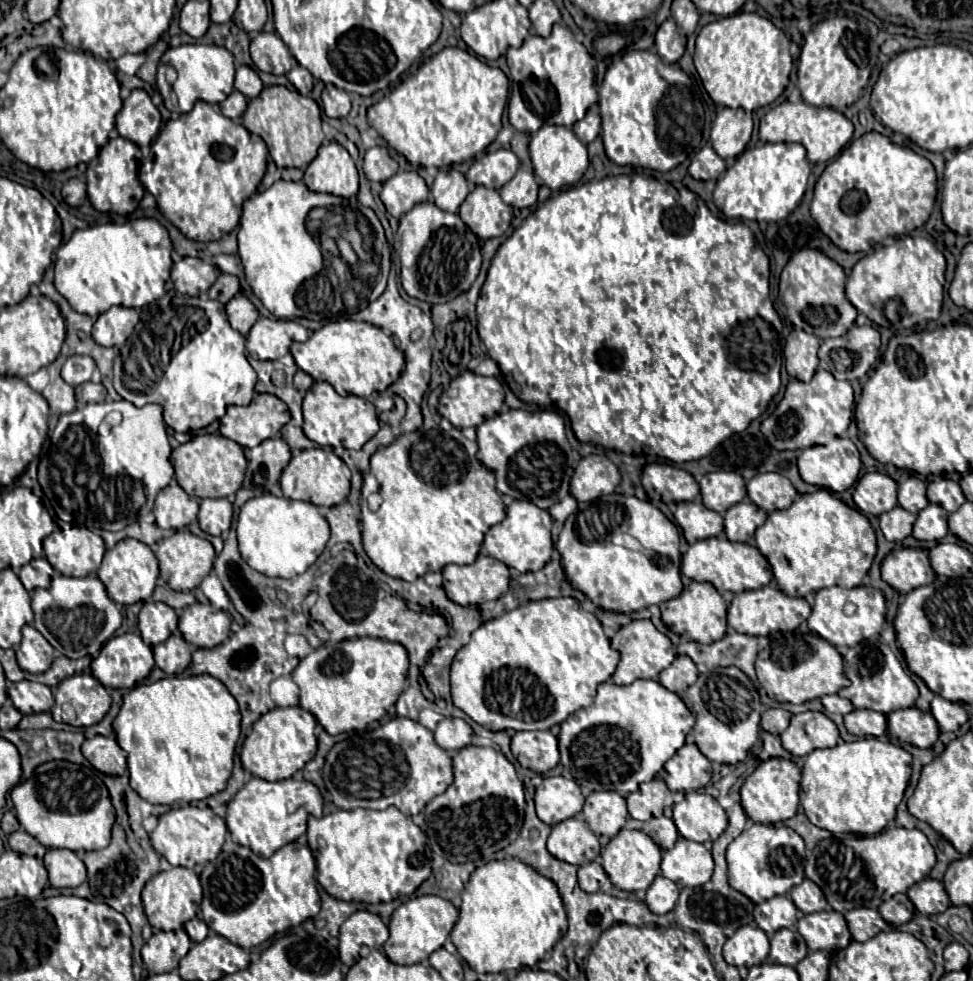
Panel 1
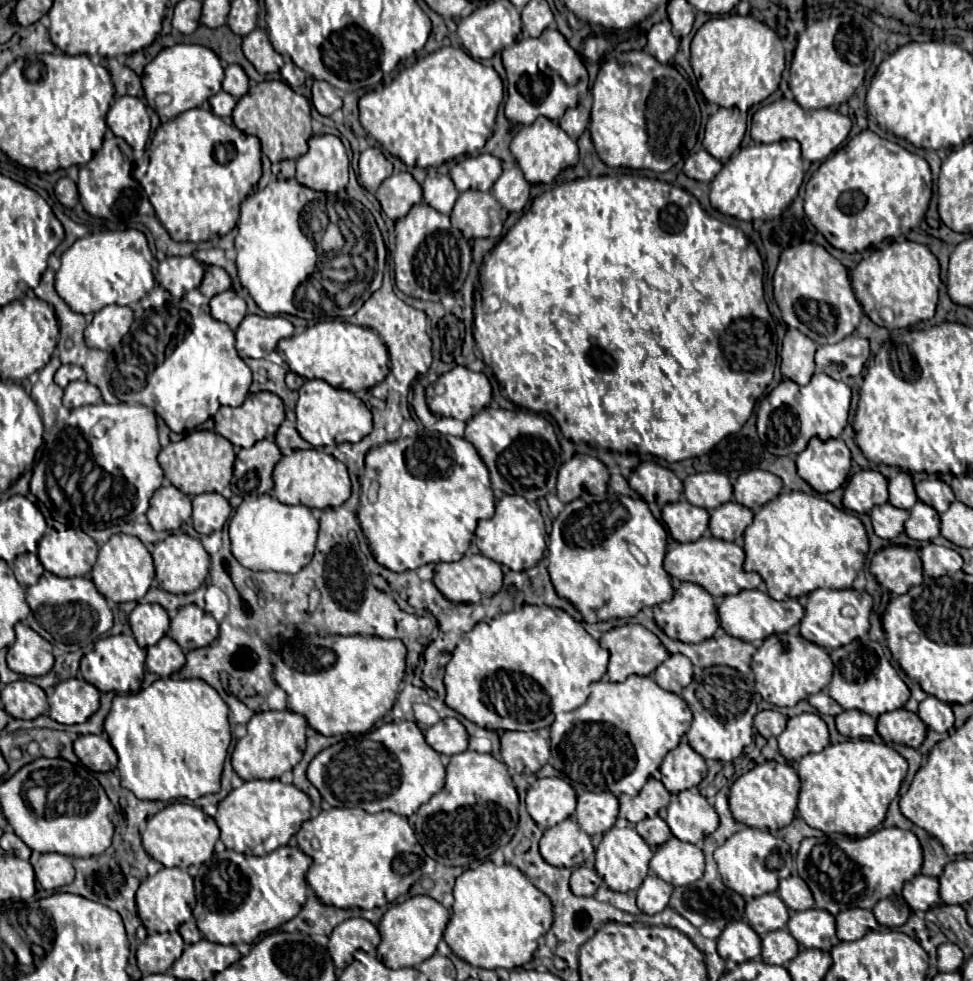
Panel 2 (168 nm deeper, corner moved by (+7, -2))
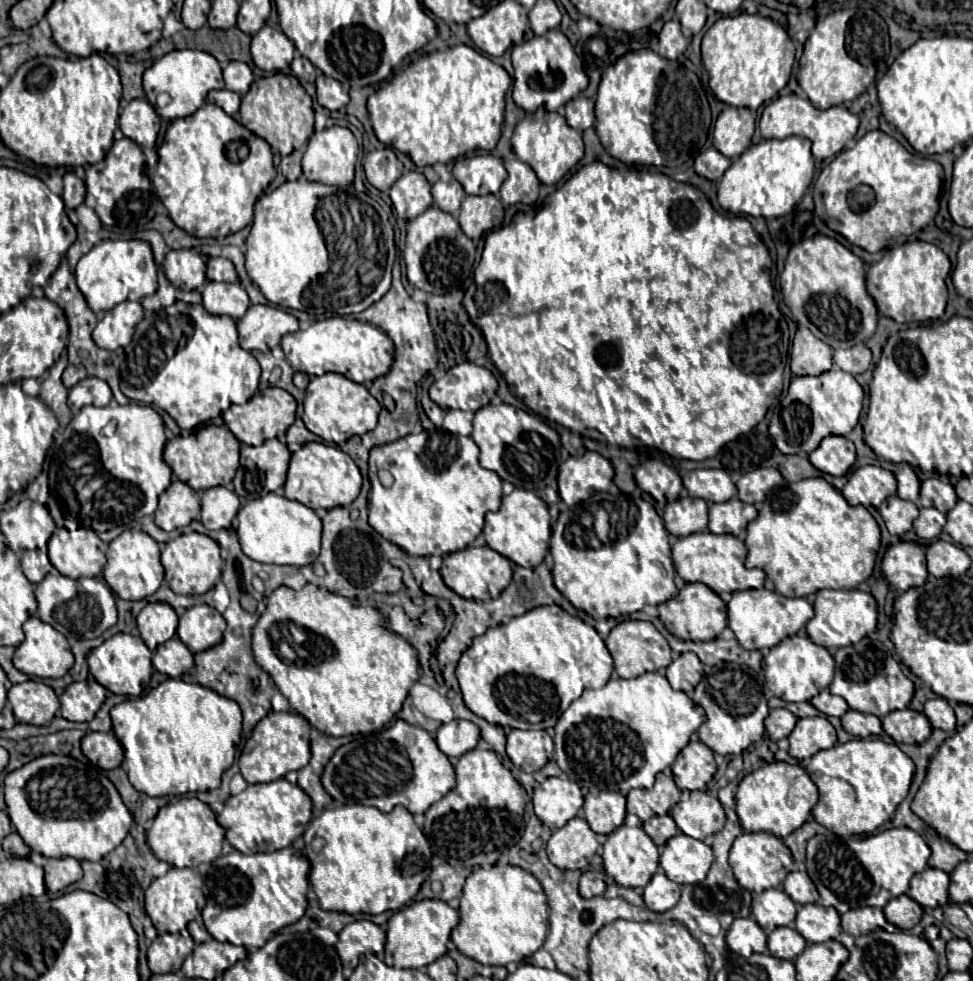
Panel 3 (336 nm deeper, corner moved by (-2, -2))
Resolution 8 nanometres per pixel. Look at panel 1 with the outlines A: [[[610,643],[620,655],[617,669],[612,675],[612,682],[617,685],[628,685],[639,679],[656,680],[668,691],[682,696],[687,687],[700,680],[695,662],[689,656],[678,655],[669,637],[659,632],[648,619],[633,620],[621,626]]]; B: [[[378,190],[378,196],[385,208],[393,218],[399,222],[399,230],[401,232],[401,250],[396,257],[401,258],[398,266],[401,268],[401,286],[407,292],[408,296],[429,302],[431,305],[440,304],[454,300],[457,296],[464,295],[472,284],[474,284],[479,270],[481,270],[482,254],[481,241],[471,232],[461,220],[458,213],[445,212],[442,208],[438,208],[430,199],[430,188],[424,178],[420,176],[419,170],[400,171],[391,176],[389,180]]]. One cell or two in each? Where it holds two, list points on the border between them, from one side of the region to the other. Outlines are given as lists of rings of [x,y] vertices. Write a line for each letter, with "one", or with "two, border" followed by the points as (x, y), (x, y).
A: two, border (678, 655), (658, 675), (658, 680)
B: two, border (429, 199), (416, 203), (399, 218)

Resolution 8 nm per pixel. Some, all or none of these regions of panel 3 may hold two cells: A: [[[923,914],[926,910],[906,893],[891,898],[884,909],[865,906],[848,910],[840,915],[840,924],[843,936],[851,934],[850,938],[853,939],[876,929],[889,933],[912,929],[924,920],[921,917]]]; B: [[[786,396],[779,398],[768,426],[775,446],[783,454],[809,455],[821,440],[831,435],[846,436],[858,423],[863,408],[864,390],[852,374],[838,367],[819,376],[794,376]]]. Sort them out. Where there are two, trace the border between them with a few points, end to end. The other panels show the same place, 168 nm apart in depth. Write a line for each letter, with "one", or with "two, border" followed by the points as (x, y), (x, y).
A: two, border (884, 909), (884, 916), (900, 930)
B: one

